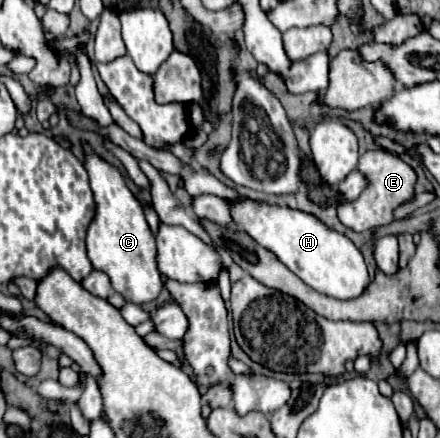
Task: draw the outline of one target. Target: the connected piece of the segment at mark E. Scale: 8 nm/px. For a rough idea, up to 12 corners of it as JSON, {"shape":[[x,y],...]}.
{"shape":[[366,151],[358,169],[366,191],[338,207],[354,231],[394,221],[414,197],[416,173],[400,157]]}

